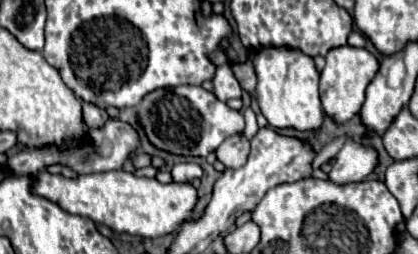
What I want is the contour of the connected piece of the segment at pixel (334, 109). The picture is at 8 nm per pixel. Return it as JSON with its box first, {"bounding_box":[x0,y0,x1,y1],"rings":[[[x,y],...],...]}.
{"bounding_box":[319,45,379,123],"rings":[[[351,45],[333,47],[333,51],[329,51],[329,55],[325,59],[327,59],[327,63],[321,71],[321,83],[319,83],[321,103],[323,103],[323,109],[327,115],[331,115],[337,123],[345,123],[355,113],[361,111],[361,105],[365,101],[365,89],[377,75],[379,61],[367,49],[351,47]]]}

